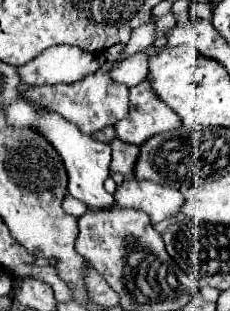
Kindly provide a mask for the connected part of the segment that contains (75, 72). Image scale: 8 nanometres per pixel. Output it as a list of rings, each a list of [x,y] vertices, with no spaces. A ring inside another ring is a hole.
[[[51,46],[41,52],[33,62],[21,66],[21,82],[43,86],[43,84],[73,84],[81,78],[97,72],[105,62],[105,54],[91,54],[79,46]]]

